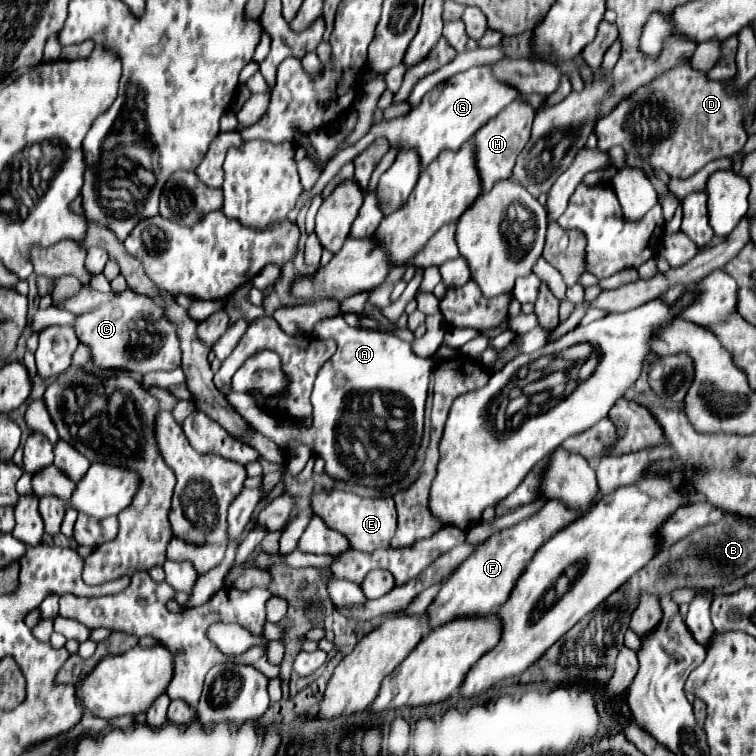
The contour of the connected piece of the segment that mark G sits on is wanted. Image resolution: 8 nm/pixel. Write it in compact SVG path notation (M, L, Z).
M475 66L475 68L469 68L467 72L459 72L459 74L451 76L449 80L437 84L429 94L425 94L423 100L417 106L411 106L411 110L407 114L391 118L391 120L381 120L381 122L373 124L369 132L356 144L340 151L330 159L317 184L311 190L305 190L301 194L297 201L297 206L287 215L287 220L295 223L300 210L306 202L321 193L335 174L347 162L353 161L375 139L379 137L387 138L391 148L397 148L399 152L403 152L407 148L415 150L417 156L419 156L421 168L425 168L441 152L459 150L487 120L497 116L515 98L517 98L517 90L513 86L507 86L507 84L499 82L495 76L491 76L491 70L487 66Z

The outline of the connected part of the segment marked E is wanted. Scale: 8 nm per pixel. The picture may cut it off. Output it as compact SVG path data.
M331 490L327 494L313 494L311 498L313 514L321 516L327 526L343 532L353 550L361 552L375 552L379 548L387 548L391 542L391 536L395 536L397 528L397 512L393 498L381 498L381 500L367 500L353 492L343 490Z

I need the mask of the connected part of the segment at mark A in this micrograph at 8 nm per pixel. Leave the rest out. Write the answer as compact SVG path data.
M341 316L323 320L315 324L312 335L320 339L333 338L337 342L337 350L333 358L329 358L315 380L311 402L313 402L313 424L304 426L290 420L277 420L257 403L254 396L246 393L233 392L229 395L230 404L237 409L260 433L269 437L280 448L292 450L301 444L307 444L311 452L325 460L325 472L337 480L337 464L343 468L345 460L341 460L339 444L337 444L337 428L341 414L345 410L345 398L353 396L357 392L397 392L403 394L409 400L409 406L413 408L413 420L415 420L415 434L413 434L413 450L421 444L423 438L423 412L425 412L425 400L427 400L427 388L429 388L429 376L433 372L435 362L431 358L421 358L413 352L411 344L401 340L391 330L375 330L375 328L363 328L355 326L351 328Z

